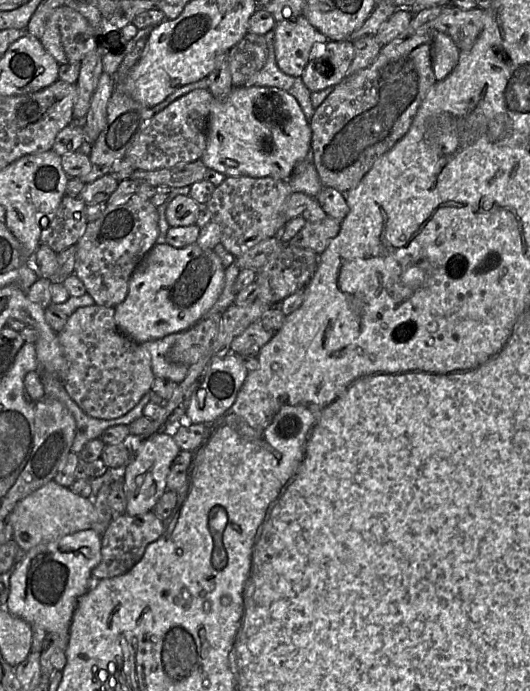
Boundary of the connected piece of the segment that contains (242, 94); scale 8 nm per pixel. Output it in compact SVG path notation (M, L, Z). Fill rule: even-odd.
M234 87L224 98L213 98L208 119L207 145L200 158L209 169L228 176L271 177L288 181L294 167L310 154L312 131L297 100L276 87Z

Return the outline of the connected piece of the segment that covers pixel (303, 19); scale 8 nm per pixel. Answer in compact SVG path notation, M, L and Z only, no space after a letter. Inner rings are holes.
M305 15L277 22L274 31L276 63L282 72L295 78L302 76L313 54L328 41Z

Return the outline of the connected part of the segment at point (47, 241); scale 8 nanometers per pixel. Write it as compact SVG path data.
M64 195L53 218L46 228L42 230L40 244L48 246L57 254L72 245L76 245L88 223L86 219L86 207L87 205L80 198Z

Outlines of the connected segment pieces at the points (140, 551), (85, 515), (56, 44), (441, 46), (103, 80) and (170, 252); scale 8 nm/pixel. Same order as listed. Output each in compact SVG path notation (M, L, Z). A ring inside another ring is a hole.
M152 511L138 515L116 515L102 535L100 563L92 571L93 581L113 578L128 572L143 557L147 546L164 532L164 521Z
M51 480L19 501L10 515L13 539L23 551L63 536L91 528L94 502L74 494L69 488Z
M64 5L50 14L40 41L59 65L81 63L85 55L97 47L95 31L87 19Z
M434 32L432 37L432 69L437 81L443 80L456 66L460 50L450 36Z
M103 72L92 95L90 108L84 120L84 141L90 145L96 141L105 127L107 104L113 91L113 78Z
M156 243L133 271L126 298L115 307L118 329L138 344L183 332L201 320L218 299L225 281L225 268L213 249L203 249L197 243L176 248Z

